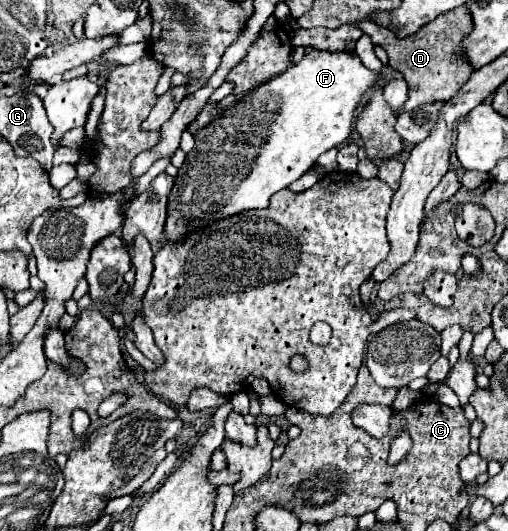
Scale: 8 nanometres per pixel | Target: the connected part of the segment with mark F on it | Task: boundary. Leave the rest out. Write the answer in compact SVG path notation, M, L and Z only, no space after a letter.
M310 50L284 74L260 84L260 88L252 92L246 92L234 106L226 108L222 116L214 118L212 124L196 132L196 146L186 156L182 170L178 170L168 198L166 238L178 242L188 232L208 226L224 216L238 214L248 208L268 208L268 200L274 192L288 188L316 164L320 154L336 148L350 136L356 108L380 76L380 72L366 68L354 52Z

